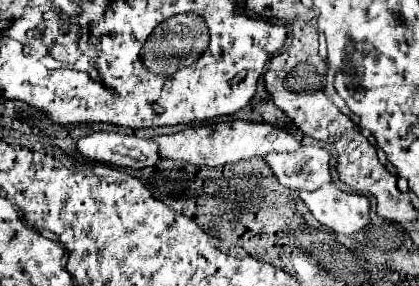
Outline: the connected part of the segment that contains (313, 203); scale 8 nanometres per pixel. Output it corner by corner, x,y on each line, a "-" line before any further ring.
335,183
317,191
301,191
299,199
319,223
337,233
355,233
369,223
369,199
361,193
345,193

